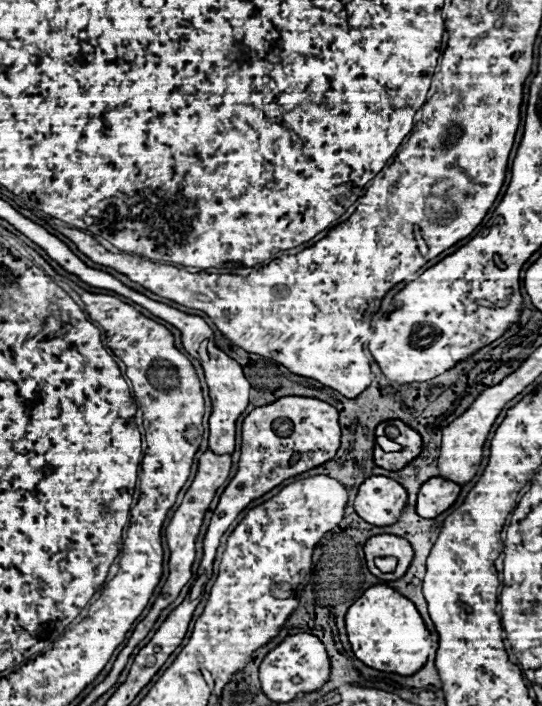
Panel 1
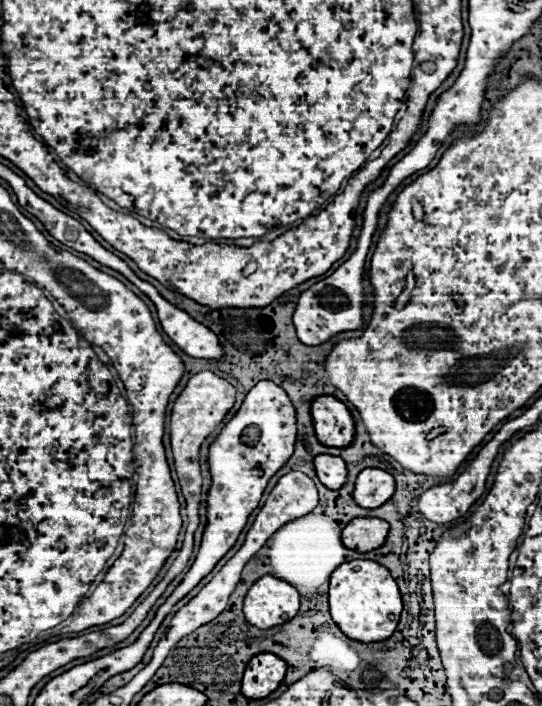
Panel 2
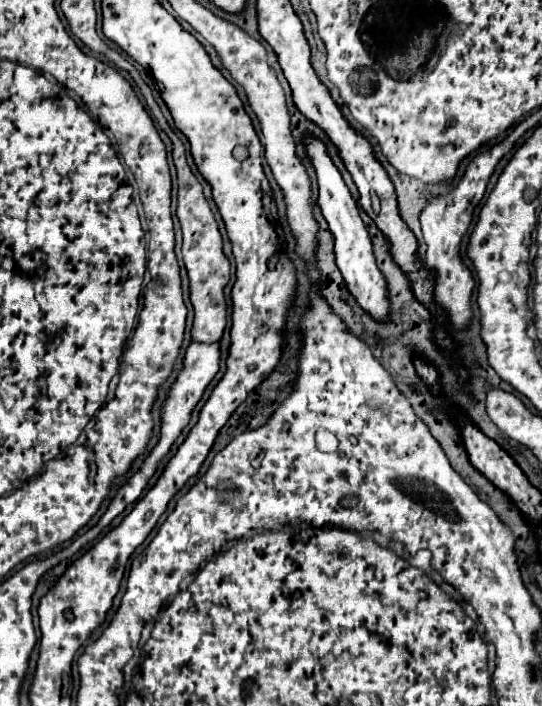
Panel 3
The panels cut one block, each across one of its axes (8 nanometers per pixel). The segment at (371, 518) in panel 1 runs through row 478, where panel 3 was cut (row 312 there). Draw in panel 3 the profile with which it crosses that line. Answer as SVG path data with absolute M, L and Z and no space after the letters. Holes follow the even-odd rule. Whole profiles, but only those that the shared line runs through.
M306 136L306 150L308 156L316 168L318 174L318 186L320 186L320 196L318 196L318 204L320 210L330 226L330 232L334 236L334 254L336 254L336 266L346 282L346 288L350 290L350 294L356 298L358 306L368 312L376 322L386 322L390 320L392 312L390 312L390 300L388 300L388 292L386 292L386 278L382 276L382 272L376 266L376 258L372 254L372 242L368 236L366 226L362 224L360 218L360 210L356 200L352 200L350 190L346 188L338 168L332 164L332 160L326 154L326 146L314 138L314 136Z

